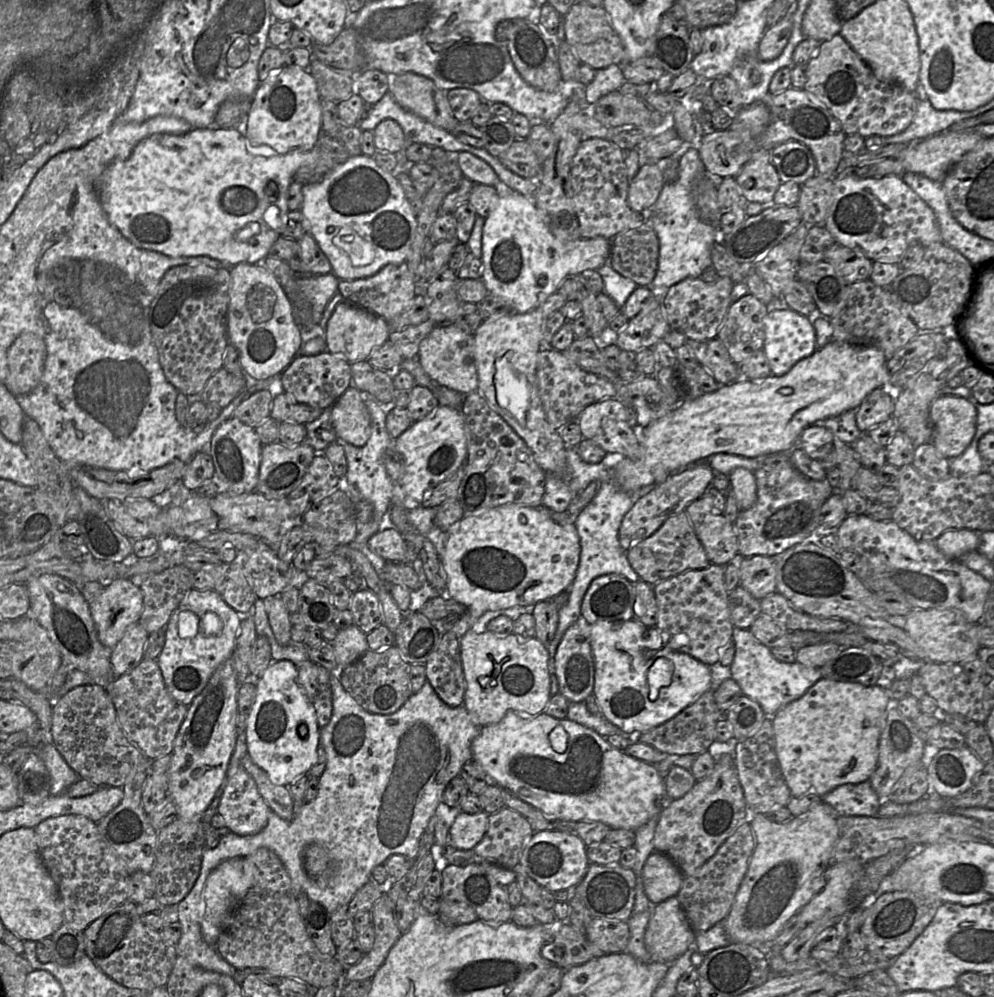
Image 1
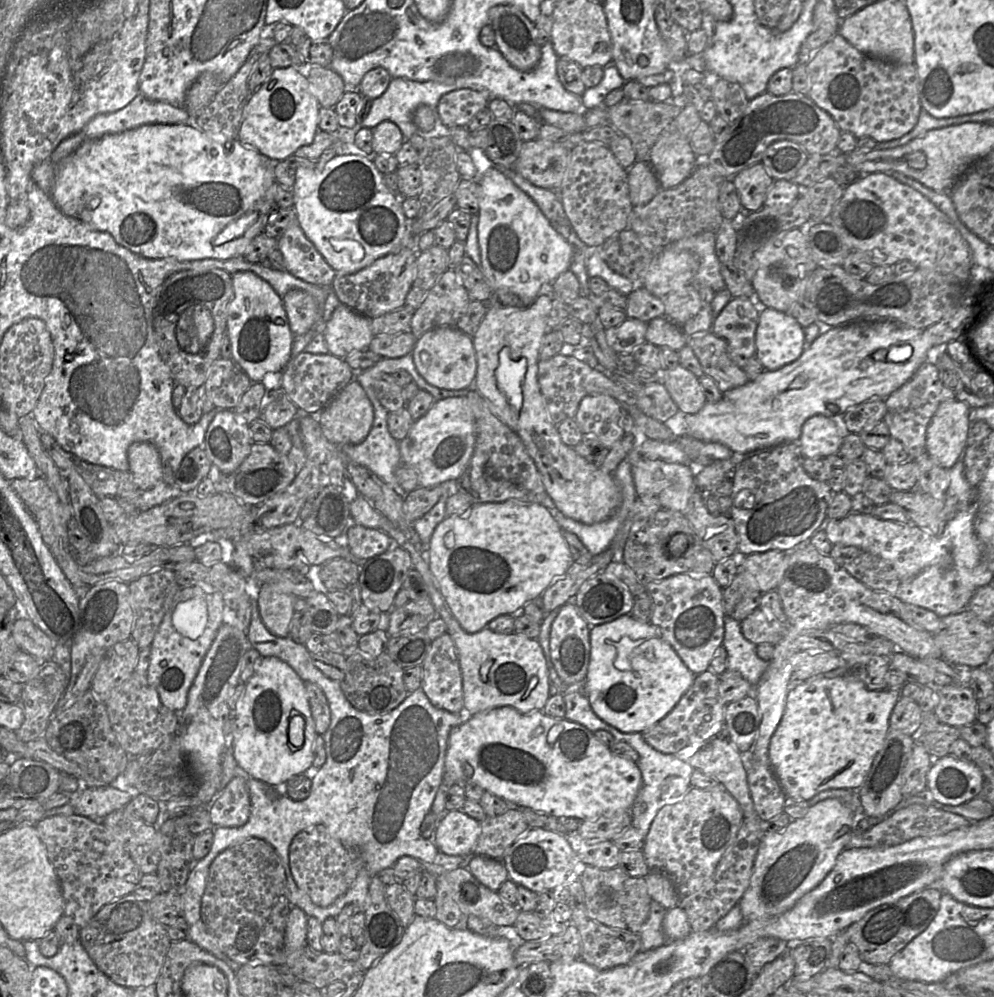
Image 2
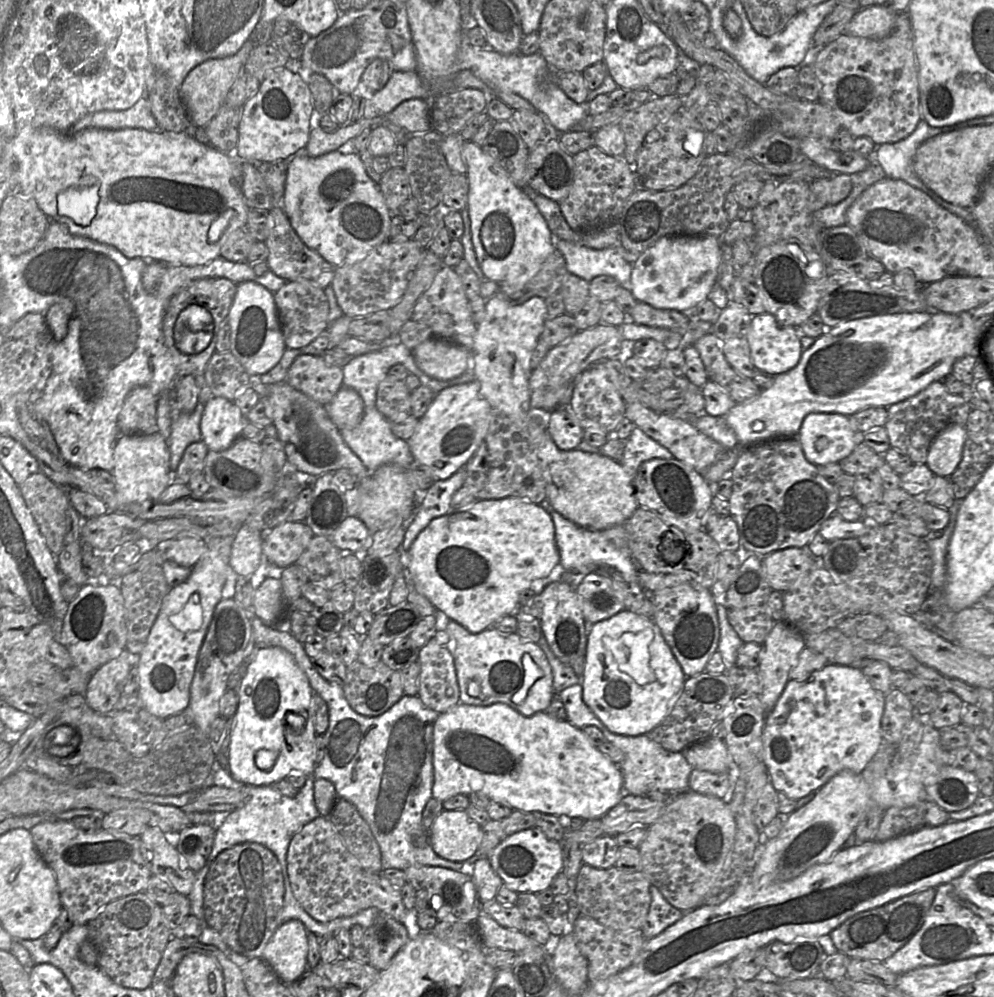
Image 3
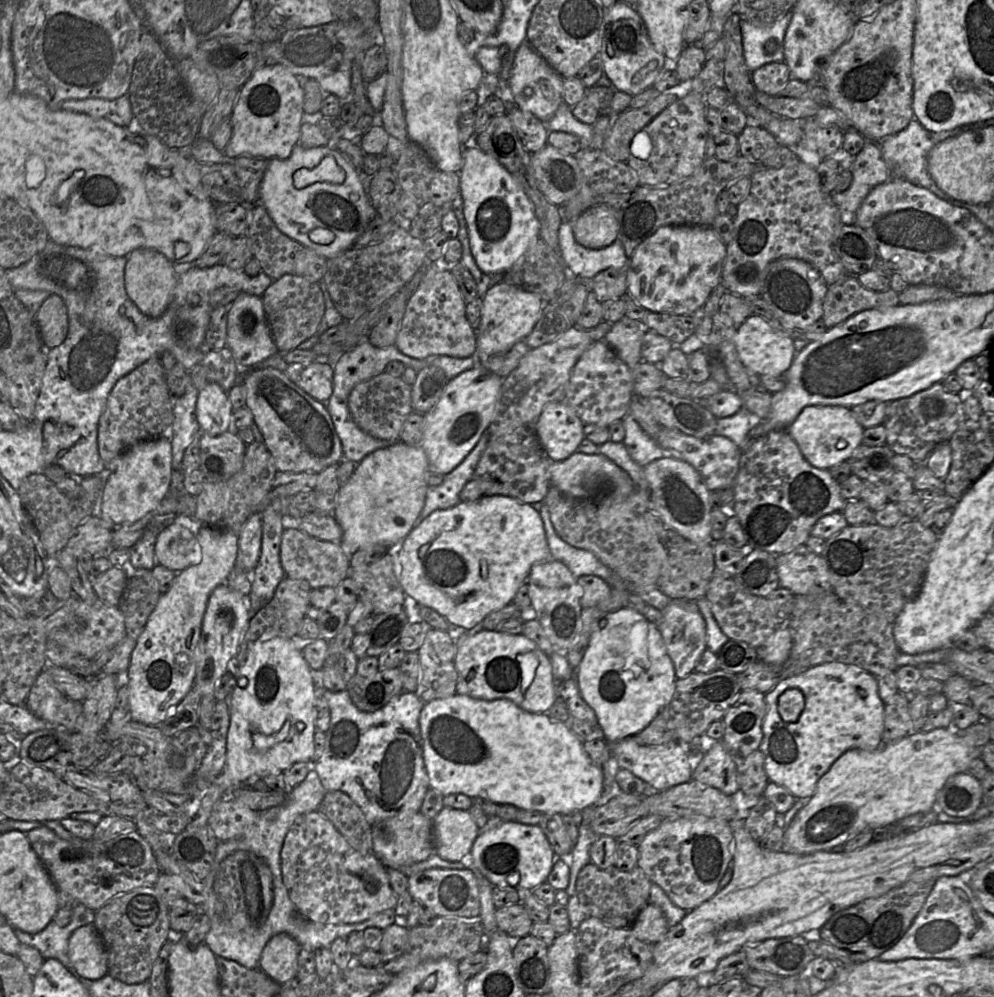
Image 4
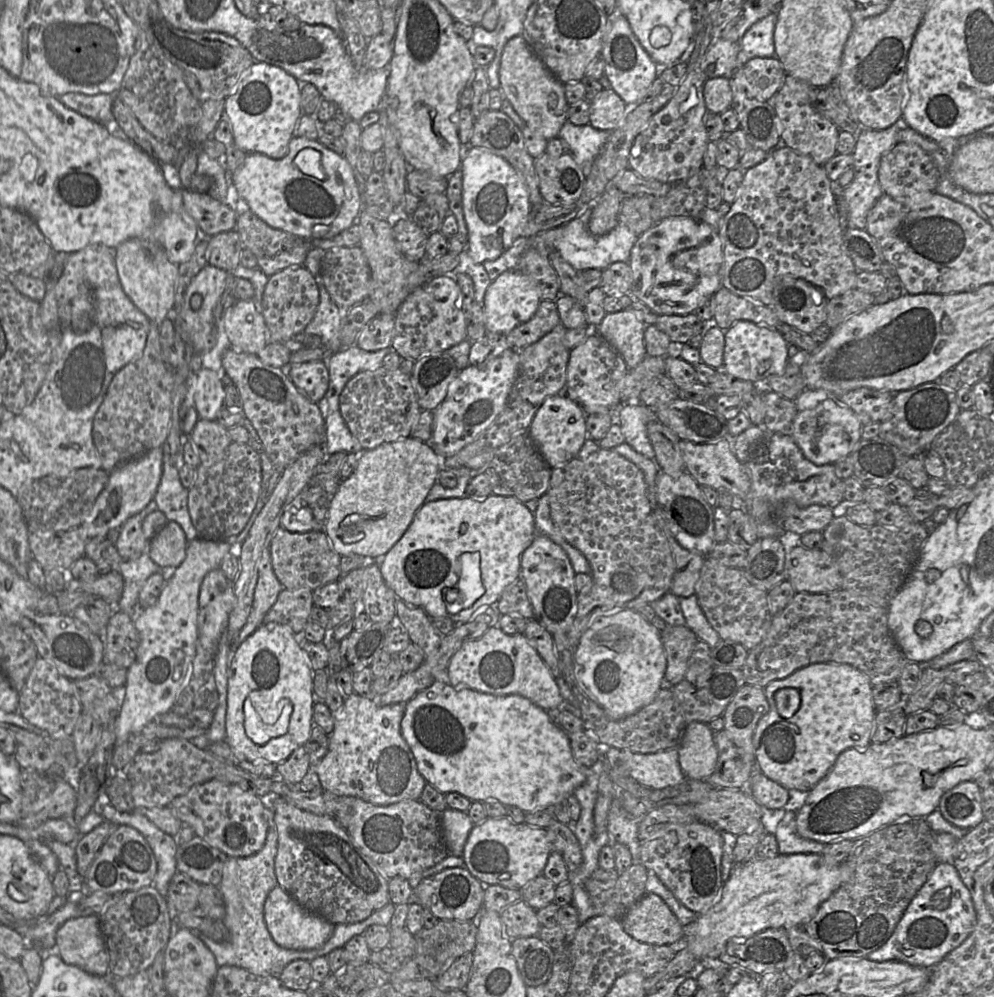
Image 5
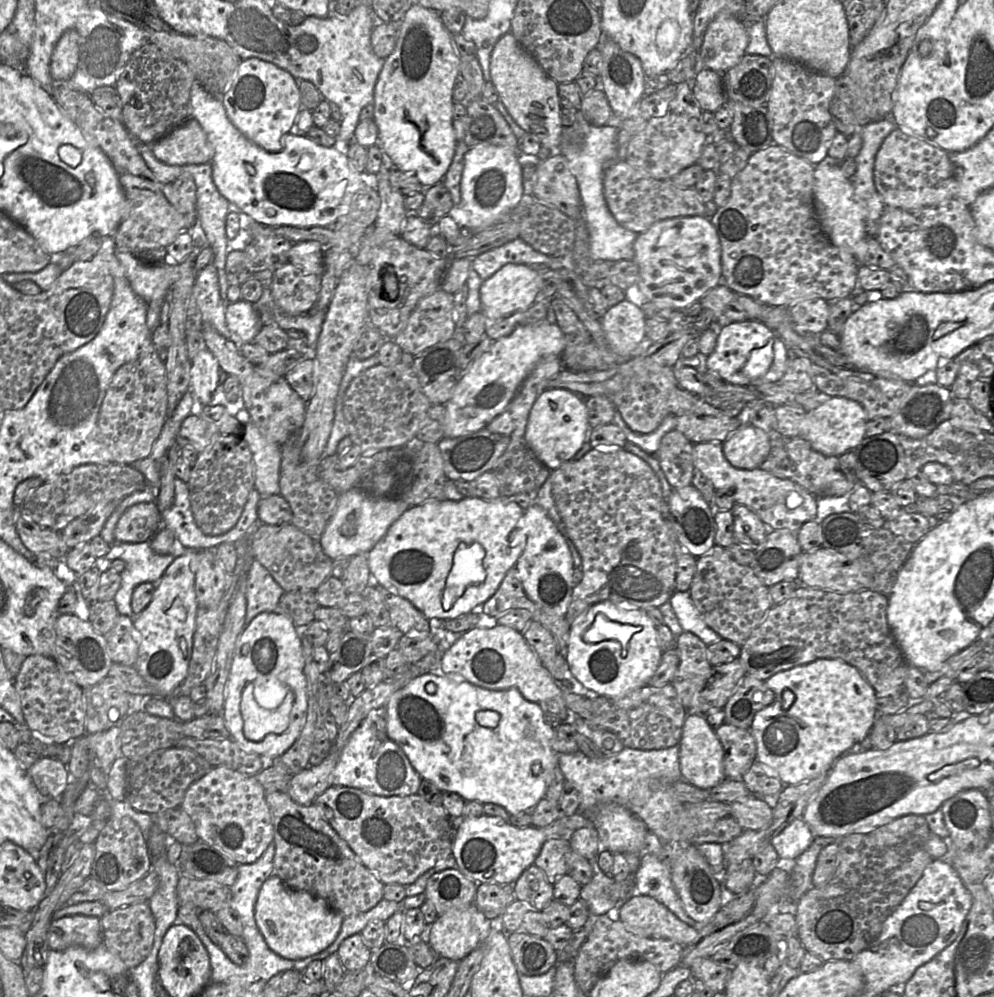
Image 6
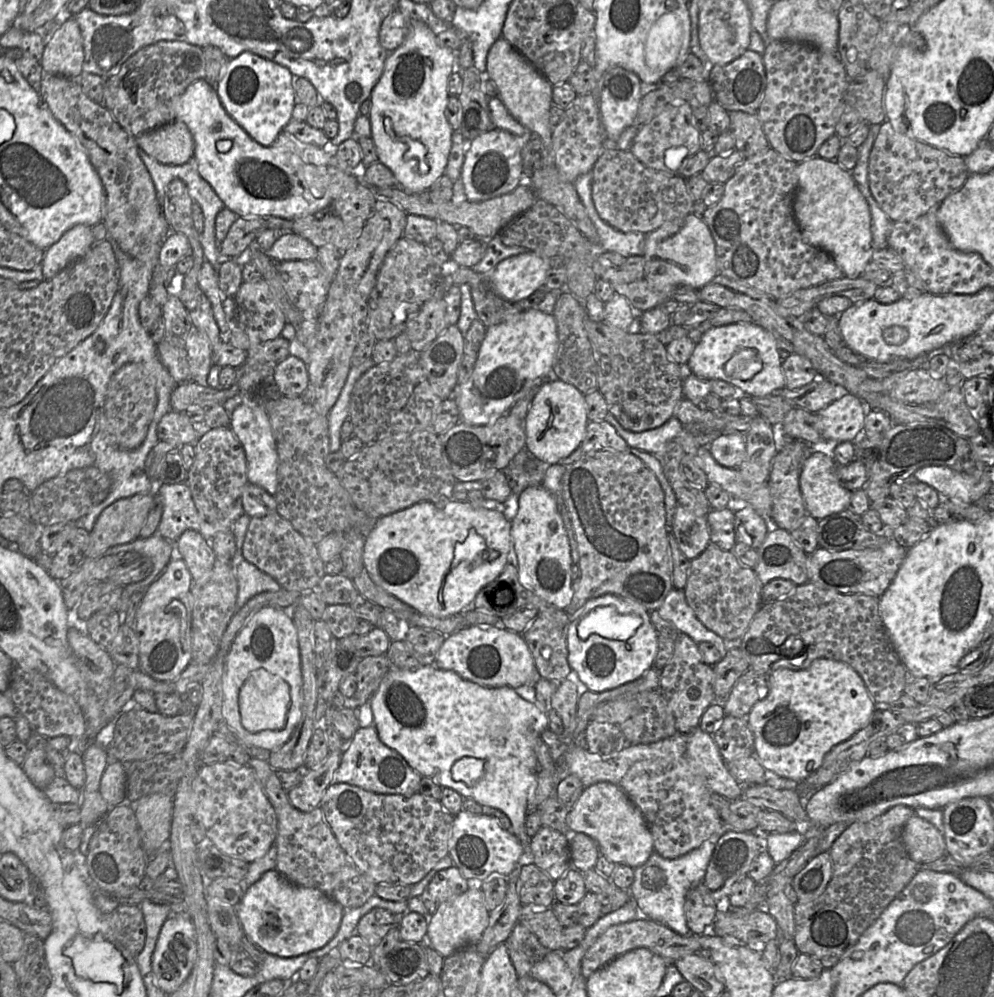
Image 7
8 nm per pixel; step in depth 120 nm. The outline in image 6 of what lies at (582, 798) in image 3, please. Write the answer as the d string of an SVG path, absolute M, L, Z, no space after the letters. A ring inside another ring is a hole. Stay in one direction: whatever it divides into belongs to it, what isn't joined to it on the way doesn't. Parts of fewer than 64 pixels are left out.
M437 670L421 675L411 680L405 687L396 691L385 705L386 728L388 737L398 744L408 757L411 765L422 779L431 781L442 792L454 792L460 795L465 801L477 801L482 804L494 803L502 806L510 815L518 815L522 812L530 812L538 802L545 797L546 790L553 778L554 769L558 766L558 754L552 749L552 739L555 729L551 727L541 705L524 698L517 688L507 690L489 690L475 686L467 682L462 676L455 674L442 675ZM492 710L500 714L499 724L494 728L480 726L476 721L476 714L479 711ZM534 763L540 763L539 775L534 775L531 768Z

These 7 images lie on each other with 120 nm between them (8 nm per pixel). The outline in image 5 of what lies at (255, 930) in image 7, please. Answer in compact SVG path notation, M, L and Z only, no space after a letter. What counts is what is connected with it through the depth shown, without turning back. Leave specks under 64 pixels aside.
M280 885L268 894L264 904L264 919L273 940L282 948L311 950L323 946L334 930L334 924L301 906Z

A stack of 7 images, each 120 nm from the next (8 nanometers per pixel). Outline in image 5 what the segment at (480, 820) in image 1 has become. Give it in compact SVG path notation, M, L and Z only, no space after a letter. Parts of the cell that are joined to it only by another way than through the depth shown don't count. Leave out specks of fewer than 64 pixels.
M448 807L440 814L440 821L448 854L461 856L474 823L467 812Z

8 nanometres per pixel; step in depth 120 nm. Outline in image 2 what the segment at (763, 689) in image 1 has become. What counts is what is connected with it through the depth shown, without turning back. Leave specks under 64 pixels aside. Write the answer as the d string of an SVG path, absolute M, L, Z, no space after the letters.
M726 615L723 647L728 653L727 670L739 672L753 687L756 687L769 663L758 657L757 645L745 638L741 623Z

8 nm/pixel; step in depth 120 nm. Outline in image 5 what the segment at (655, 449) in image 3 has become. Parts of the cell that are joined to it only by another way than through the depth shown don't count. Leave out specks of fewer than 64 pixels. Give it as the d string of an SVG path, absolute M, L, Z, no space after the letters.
M622 404L616 410L615 416L625 442L638 453L654 460L655 452L648 437L647 424L657 418L655 409L643 404Z

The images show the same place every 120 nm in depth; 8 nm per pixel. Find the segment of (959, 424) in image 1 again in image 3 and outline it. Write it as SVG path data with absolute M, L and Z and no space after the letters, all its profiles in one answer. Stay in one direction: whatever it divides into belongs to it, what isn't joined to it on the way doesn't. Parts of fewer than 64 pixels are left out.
M952 424L932 441L926 465L936 476L950 477L959 465L968 431L965 426Z

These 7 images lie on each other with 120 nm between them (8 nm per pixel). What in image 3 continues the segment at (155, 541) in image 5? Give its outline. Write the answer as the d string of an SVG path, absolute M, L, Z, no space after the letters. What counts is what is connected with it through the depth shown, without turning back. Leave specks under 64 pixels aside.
M185 537L161 541L156 549L165 551L167 560L192 568L206 552L207 545L201 538Z

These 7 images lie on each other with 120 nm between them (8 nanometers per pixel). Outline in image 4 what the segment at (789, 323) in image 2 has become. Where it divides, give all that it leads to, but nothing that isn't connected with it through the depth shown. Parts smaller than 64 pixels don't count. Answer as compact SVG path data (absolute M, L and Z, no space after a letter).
M758 315L749 316L736 328L735 346L739 359L743 365L753 373L761 375L786 375L796 351L793 337L783 330L779 330Z

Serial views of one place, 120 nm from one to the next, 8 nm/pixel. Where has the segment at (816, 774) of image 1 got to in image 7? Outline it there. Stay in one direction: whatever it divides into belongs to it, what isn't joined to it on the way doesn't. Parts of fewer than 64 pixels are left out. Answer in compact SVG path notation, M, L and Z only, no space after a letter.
M818 658L801 670L779 668L767 677L767 696L759 700L747 716L754 737L754 755L766 771L803 782L822 764L824 756L837 744L848 740L869 722L876 709L860 675L847 663Z

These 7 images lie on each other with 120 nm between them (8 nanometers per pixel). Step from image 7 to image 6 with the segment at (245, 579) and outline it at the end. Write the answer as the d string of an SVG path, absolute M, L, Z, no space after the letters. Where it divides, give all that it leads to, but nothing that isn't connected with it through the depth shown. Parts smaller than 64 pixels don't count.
M254 560L246 575L247 611L245 627L260 613L274 612L285 593L269 571Z

